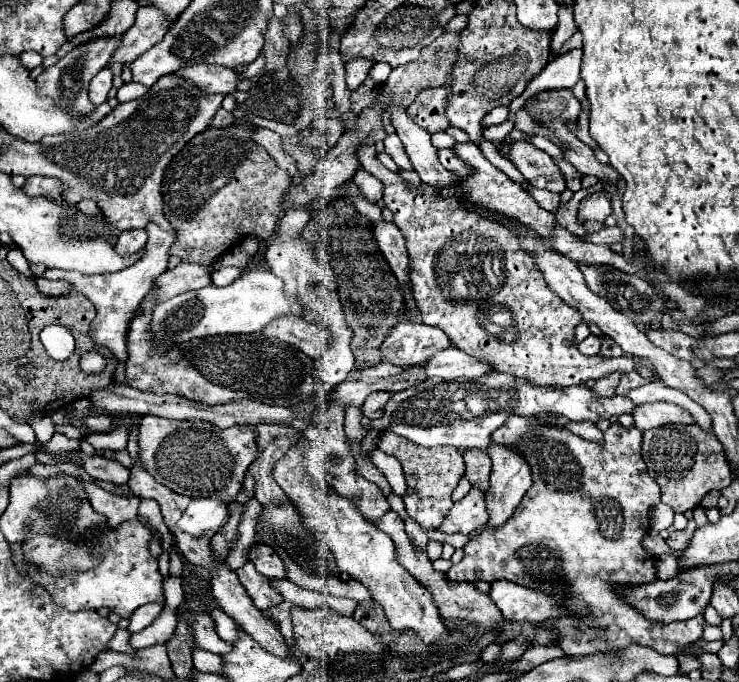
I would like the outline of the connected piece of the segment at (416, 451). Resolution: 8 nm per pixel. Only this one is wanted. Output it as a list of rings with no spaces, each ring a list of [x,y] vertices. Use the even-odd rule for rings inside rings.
[[[389,431],[381,433],[377,447],[387,455],[397,457],[403,465],[405,479],[407,479],[407,493],[403,497],[403,503],[405,503],[407,515],[413,521],[417,521],[419,525],[423,525],[423,529],[437,529],[441,525],[447,509],[453,506],[452,493],[465,473],[465,463],[461,453],[457,449],[453,449],[451,445],[443,445],[437,449],[425,449],[425,447],[413,445],[411,441],[405,441],[405,437],[397,437],[395,433],[389,433]]]

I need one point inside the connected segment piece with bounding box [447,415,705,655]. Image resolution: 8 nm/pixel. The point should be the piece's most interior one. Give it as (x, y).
(554, 541)

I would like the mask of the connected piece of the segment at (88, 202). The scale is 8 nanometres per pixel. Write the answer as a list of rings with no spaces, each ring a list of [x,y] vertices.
[[[83,199],[77,204],[77,209],[88,218],[103,219],[103,216],[95,216],[100,212],[97,204],[91,199]]]

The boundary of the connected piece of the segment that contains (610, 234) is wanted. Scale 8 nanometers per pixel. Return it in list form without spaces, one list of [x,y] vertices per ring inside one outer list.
[[[605,227],[601,231],[587,233],[581,239],[587,241],[587,243],[605,243],[605,245],[611,245],[611,243],[621,243],[623,241],[623,233],[621,233],[619,227]]]

